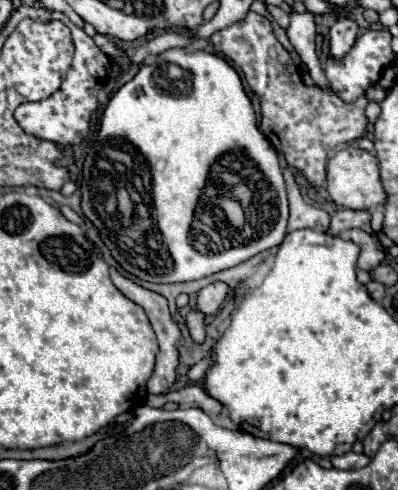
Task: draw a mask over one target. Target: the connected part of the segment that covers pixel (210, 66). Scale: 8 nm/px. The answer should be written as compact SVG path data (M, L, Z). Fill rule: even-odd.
M167 50L167 52L161 54L161 60L163 60L165 64L177 64L179 68L183 68L185 82L187 82L187 90L185 90L185 92L173 92L171 88L175 88L175 78L173 78L173 80L167 78L167 74L163 74L161 68L159 68L159 72L155 74L155 72L151 72L151 64L143 64L141 70L135 74L135 78L129 80L127 84L123 84L123 86L113 94L113 98L109 100L109 104L107 104L107 108L105 108L105 112L103 112L103 118L101 118L99 140L123 136L125 140L131 140L131 144L135 144L135 148L137 148L147 160L151 160L151 168L145 168L145 166L147 166L147 164L143 164L145 158L141 158L141 154L137 156L137 160L139 160L137 166L139 166L139 170L141 170L141 174L143 174L143 180L145 180L145 182L143 182L143 184L145 184L145 192L147 192L147 194L151 192L151 194L149 194L149 196L151 196L151 228L145 232L145 240L147 240L147 242L133 242L133 238L135 238L133 234L121 234L121 242L111 242L111 240L109 240L107 248L111 250L113 258L121 264L121 268L125 268L129 274L133 274L133 276L137 276L137 278L141 278L141 280L147 280L147 282L189 282L189 280L199 280L199 278L203 278L203 276L209 276L209 274L227 270L227 268L231 268L231 266L237 266L237 264L249 260L251 256L255 256L255 254L259 254L259 252L263 252L263 250L267 250L267 248L271 248L271 246L281 244L283 238L285 238L285 234L287 234L287 216L289 216L289 208L287 208L287 194L285 194L285 182L283 182L283 174L281 174L281 166L279 166L279 156L277 156L275 148L269 144L269 140L263 136L263 132L257 128L255 110L253 110L251 100L247 98L247 94L245 94L245 90L243 90L243 82L241 82L241 78L239 78L239 74L233 70L233 66L229 66L221 56L209 54L209 52L205 52L205 50L195 50L195 52ZM157 80L159 80L159 86L163 86L163 88L161 88L161 94L155 94L155 88L151 88L151 86L157 86ZM235 148L243 148L243 150L249 154L249 158L253 158L253 160L257 162L259 170L265 174L265 180L267 180L267 182L265 182L265 216L253 216L253 238L251 238L251 240L249 240L249 236L245 236L241 230L233 230L233 232L227 232L227 234L225 234L225 232L195 232L195 230L191 230L195 206L197 206L197 200L199 200L199 196L201 196L201 190L205 188L207 174L209 174L209 166L215 162L217 156L221 156L221 154L227 152L227 150L235 150ZM189 236L191 236L193 240L215 240L215 242L213 242L215 248L223 248L223 250L219 250L219 252L215 252L215 254L201 254L201 252L197 252L197 250L189 244ZM243 238L249 240L249 242L231 248L233 244L239 244L239 240L243 240Z

